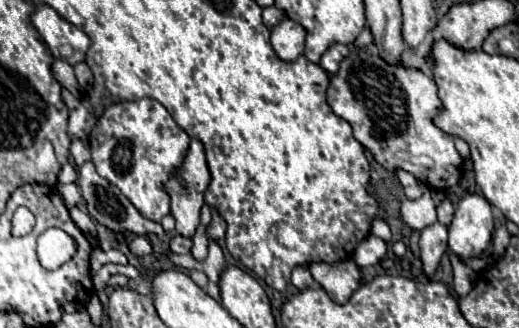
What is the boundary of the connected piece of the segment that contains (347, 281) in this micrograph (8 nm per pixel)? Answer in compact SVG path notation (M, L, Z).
M352 257L336 263L312 263L310 273L328 291L334 303L346 303L362 285L360 267Z

